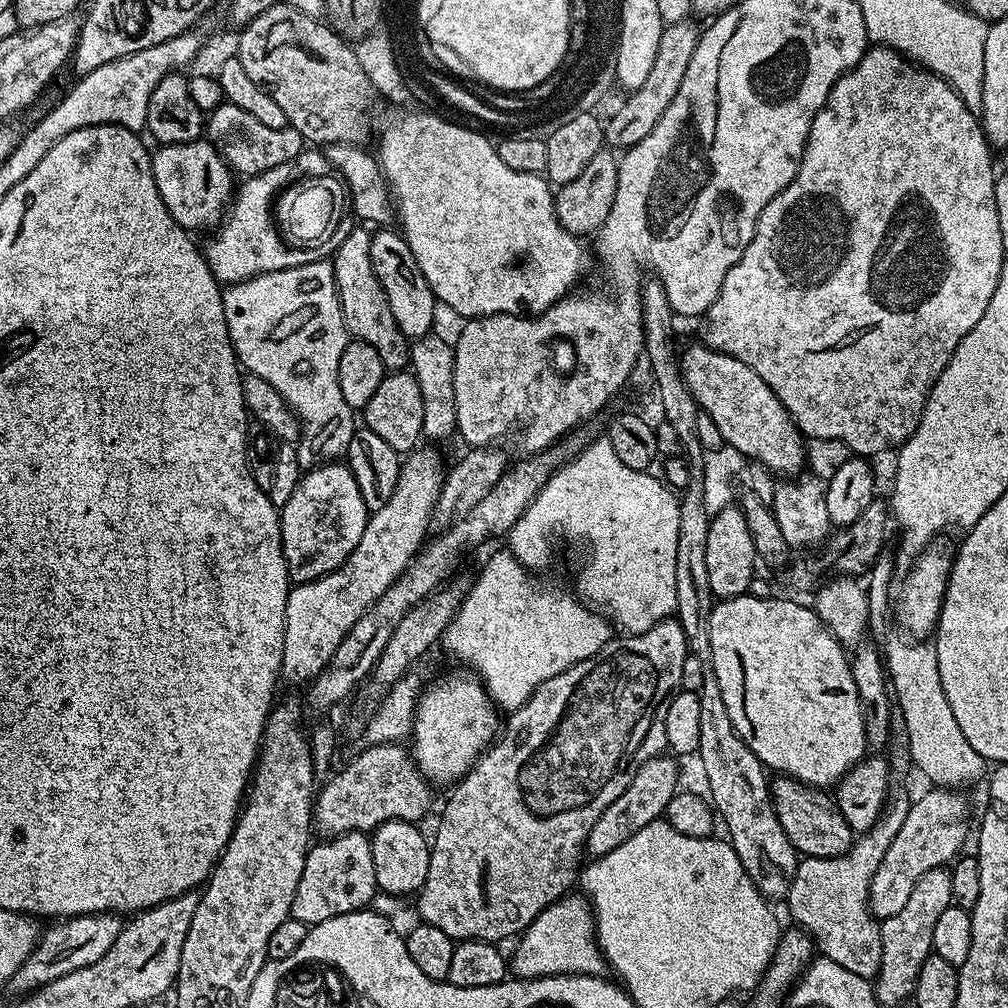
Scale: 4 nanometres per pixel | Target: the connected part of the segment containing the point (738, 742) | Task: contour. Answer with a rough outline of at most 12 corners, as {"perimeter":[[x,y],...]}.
{"perimeter":[[702,668],[696,756],[756,888],[783,899],[799,864],[767,768]]}

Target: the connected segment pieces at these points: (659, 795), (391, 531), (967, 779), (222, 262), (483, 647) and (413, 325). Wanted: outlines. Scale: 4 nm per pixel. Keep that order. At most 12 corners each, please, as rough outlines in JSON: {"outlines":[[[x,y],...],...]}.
{"outlines":[[[647,760],[594,822],[586,852],[609,854],[661,819],[680,784],[677,761]],[[417,447],[342,566],[289,591],[304,686],[424,547],[446,463]],[[889,635],[886,675],[906,751],[935,787],[986,761],[946,702],[935,647]],[[323,151],[247,177],[203,249],[237,284],[335,253],[304,232],[280,184],[324,172]],[[507,550],[442,637],[511,714],[614,628]],[[399,231],[372,232],[370,262],[409,341],[438,301]]]}

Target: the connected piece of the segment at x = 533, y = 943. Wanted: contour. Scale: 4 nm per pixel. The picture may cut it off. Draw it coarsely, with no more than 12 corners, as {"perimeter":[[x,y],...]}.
{"perimeter":[[583,895],[544,908],[510,956],[517,977],[605,971]]}

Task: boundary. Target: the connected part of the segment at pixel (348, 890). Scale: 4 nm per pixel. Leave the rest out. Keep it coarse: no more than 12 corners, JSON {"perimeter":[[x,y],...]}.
{"perimeter":[[347,832],[309,847],[291,919],[309,926],[367,909],[372,841]]}

